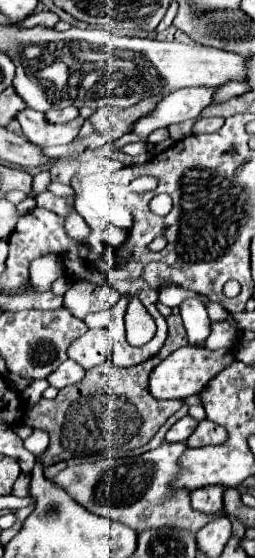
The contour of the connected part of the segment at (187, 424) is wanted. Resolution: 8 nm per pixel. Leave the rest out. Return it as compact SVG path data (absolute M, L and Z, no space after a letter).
M185 415L183 419L179 419L169 431L167 431L167 435L165 435L165 441L169 441L169 443L175 443L175 441L185 441L193 431L195 431L195 427L197 427L197 421L193 419L193 417L189 417L189 415Z

